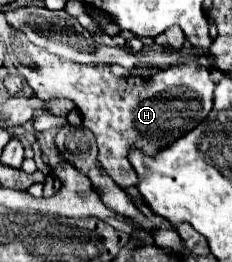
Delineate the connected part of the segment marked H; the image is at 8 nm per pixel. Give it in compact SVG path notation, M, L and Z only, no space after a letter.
M28 43L26 55L30 55L30 61L20 63L16 69L24 75L24 79L40 99L46 101L52 97L64 97L76 103L82 113L82 125L88 127L98 141L100 165L120 187L130 187L138 181L136 171L132 169L126 157L132 145L152 155L176 141L176 137L182 137L192 131L198 123L206 119L212 109L212 95L216 85L210 79L210 71L196 61L180 63L178 89L176 83L166 83L162 79L164 75L116 77L112 75L110 65L82 65L64 61L32 43Z

